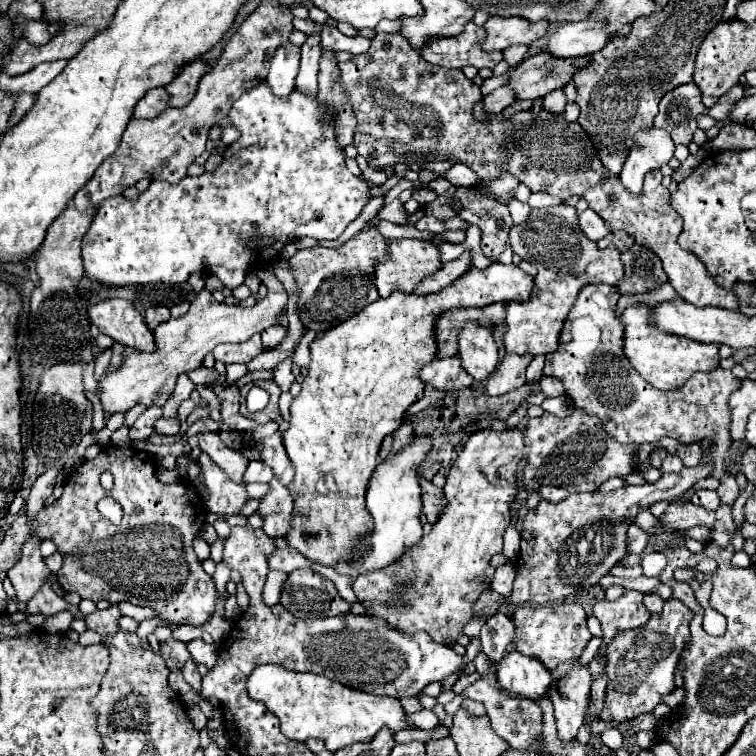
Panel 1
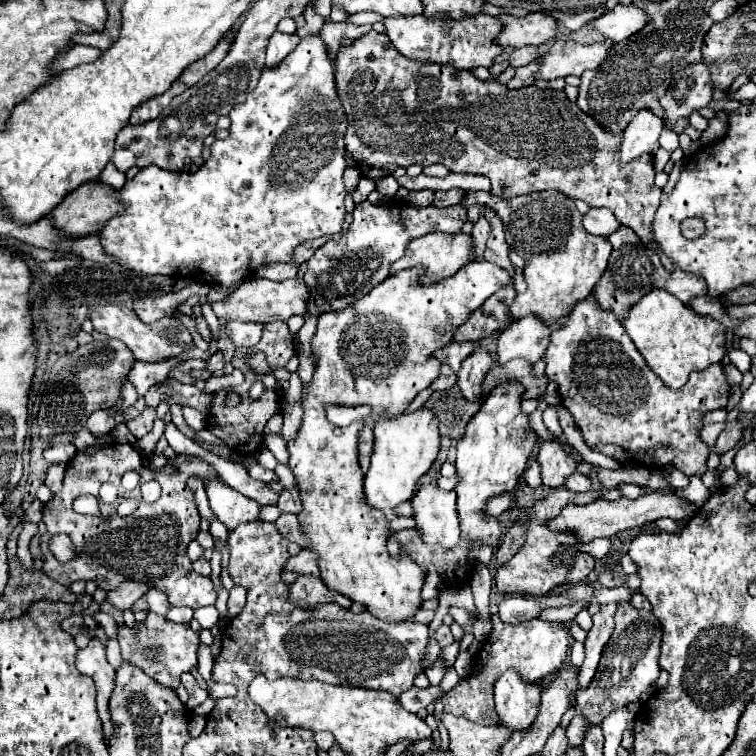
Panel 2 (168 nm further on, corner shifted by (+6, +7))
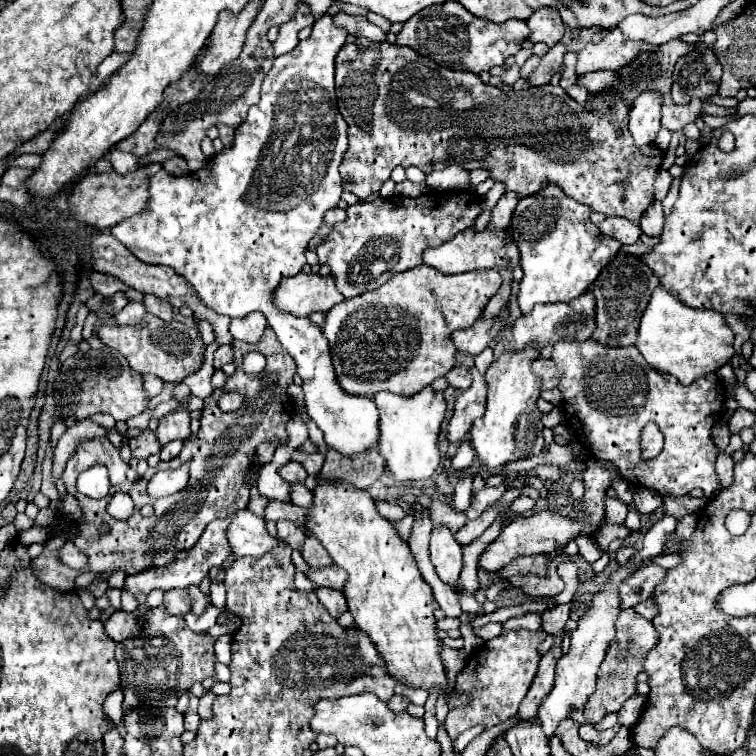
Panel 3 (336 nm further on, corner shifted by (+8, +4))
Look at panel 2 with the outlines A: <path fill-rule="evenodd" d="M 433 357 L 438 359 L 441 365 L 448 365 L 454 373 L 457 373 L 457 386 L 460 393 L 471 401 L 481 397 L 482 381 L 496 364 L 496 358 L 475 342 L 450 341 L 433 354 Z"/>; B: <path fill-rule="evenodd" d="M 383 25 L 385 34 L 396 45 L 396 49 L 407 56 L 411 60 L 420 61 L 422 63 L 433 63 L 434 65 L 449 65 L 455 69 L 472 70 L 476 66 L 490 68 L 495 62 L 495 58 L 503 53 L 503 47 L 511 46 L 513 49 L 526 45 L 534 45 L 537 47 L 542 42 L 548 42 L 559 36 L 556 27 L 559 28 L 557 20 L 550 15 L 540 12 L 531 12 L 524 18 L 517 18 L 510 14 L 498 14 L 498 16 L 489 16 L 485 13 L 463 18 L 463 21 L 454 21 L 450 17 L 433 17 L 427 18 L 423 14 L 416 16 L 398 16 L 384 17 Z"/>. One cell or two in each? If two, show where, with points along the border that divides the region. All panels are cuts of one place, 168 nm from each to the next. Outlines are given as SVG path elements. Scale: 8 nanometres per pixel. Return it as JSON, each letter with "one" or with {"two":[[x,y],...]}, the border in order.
{"A":{"two":[[478,344],[461,362],[457,372]]},"B":{"two":[[496,17],[500,23],[500,29],[493,40],[502,47]]}}

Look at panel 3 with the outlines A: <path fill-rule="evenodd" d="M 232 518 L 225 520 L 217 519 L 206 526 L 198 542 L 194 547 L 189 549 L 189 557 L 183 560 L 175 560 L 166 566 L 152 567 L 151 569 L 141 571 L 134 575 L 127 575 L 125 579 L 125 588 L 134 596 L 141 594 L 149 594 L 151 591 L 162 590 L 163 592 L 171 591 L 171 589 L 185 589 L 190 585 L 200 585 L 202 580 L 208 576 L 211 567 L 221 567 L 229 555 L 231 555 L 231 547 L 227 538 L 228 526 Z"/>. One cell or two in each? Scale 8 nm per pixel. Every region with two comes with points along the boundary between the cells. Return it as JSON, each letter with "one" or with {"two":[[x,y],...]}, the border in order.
{"A":"one"}

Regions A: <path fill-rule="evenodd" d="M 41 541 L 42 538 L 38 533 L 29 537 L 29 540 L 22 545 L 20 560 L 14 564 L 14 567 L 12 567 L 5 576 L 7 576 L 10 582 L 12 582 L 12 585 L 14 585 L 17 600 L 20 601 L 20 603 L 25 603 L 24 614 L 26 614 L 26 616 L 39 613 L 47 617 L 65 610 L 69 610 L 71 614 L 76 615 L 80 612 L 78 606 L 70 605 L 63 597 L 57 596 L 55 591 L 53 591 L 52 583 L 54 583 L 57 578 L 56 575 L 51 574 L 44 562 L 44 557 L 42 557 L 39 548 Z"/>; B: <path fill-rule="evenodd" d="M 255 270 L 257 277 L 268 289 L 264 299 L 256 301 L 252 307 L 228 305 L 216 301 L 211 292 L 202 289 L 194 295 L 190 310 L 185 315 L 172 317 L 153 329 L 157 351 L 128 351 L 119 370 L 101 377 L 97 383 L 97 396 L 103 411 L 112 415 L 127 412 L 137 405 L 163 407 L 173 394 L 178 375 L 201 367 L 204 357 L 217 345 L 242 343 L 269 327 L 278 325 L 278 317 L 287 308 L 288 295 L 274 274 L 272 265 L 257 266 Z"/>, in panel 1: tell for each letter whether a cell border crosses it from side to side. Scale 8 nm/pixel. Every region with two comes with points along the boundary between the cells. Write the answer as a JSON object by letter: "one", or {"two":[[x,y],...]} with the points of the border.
{"A":{"two":[[51,574],[38,589],[25,603]]},"B":"one"}

